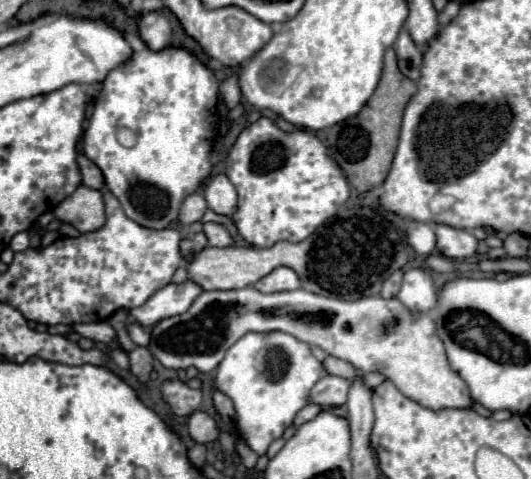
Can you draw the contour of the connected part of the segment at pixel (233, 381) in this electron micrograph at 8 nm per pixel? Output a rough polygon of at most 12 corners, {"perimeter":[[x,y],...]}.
{"perimeter":[[279,330],[229,348],[215,386],[257,454],[293,424],[321,376]]}

